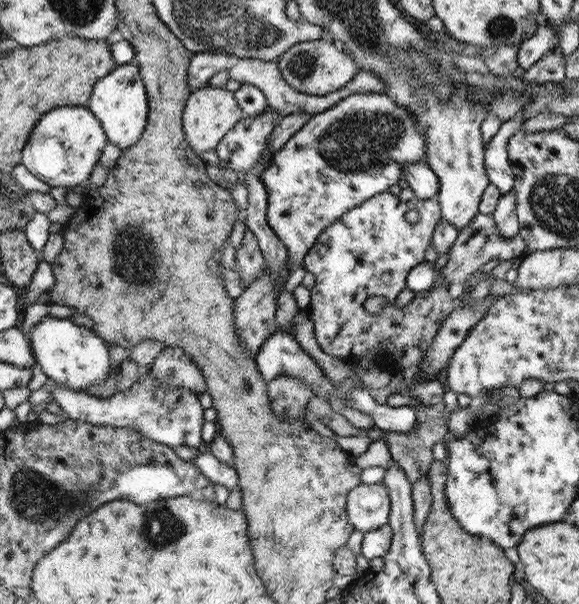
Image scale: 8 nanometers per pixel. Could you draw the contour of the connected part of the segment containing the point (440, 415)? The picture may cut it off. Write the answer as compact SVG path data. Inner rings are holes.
M411 405L416 412L415 428L411 432L391 432L384 431L383 439L388 444L391 459L397 462L397 465L403 469L411 484L419 482L419 478L427 476L431 464L433 464L433 446L439 442L443 442L447 436L448 422L452 411L440 405Z

